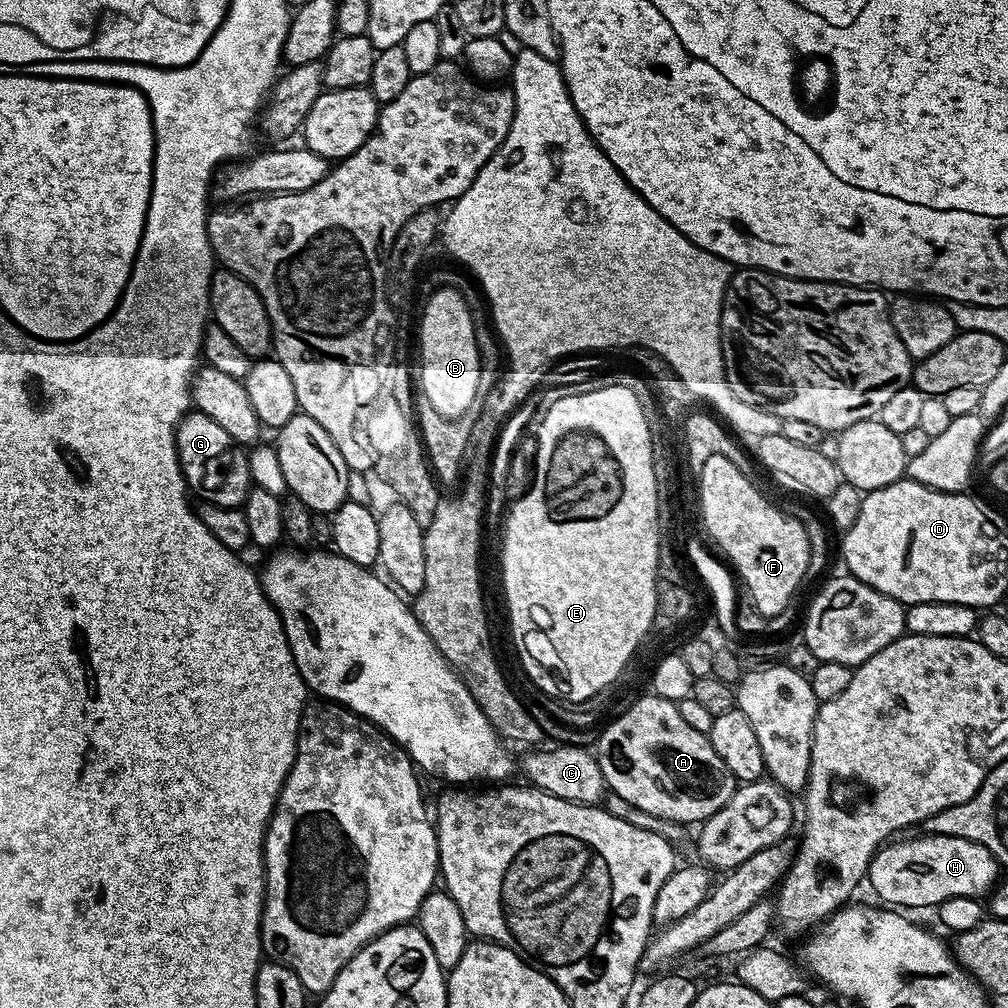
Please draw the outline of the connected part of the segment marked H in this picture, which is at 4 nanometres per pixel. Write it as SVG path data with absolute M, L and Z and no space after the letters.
M920 834L917 840L899 840L877 851L868 863L866 880L872 883L880 899L877 901L900 910L939 906L950 898L983 897L983 892L991 893L1002 872L986 846L978 846L978 842L966 838Z

